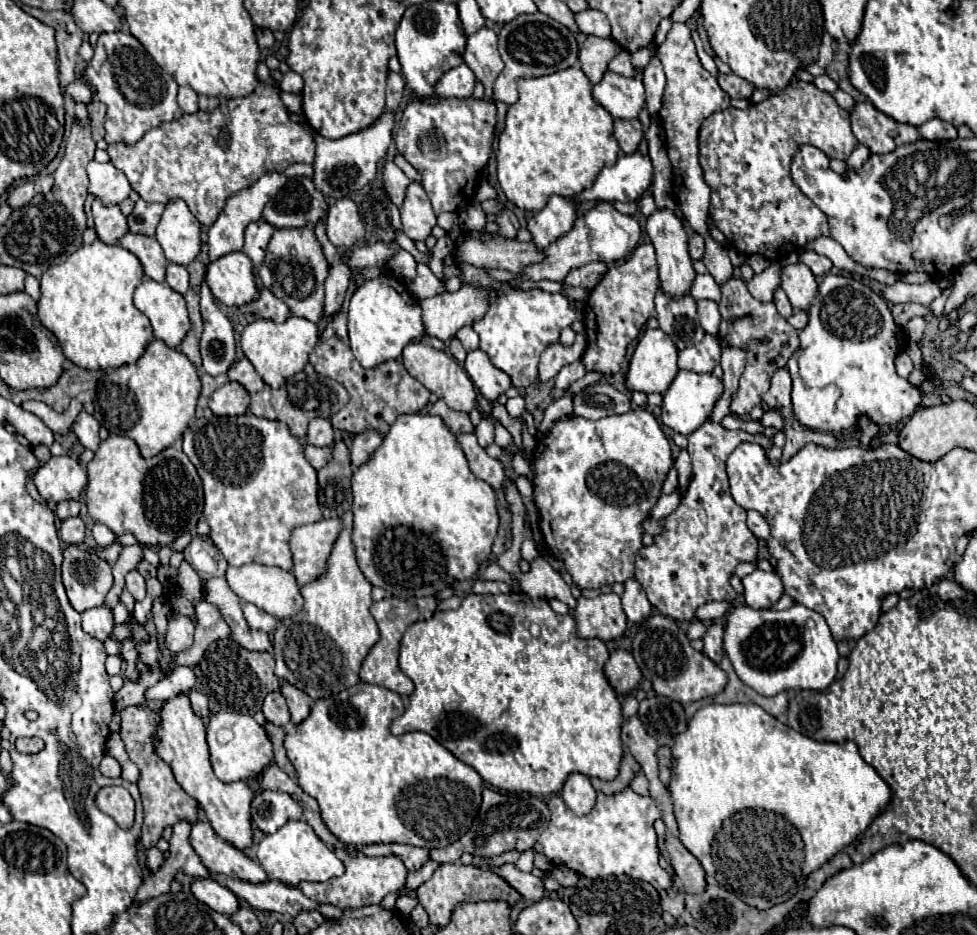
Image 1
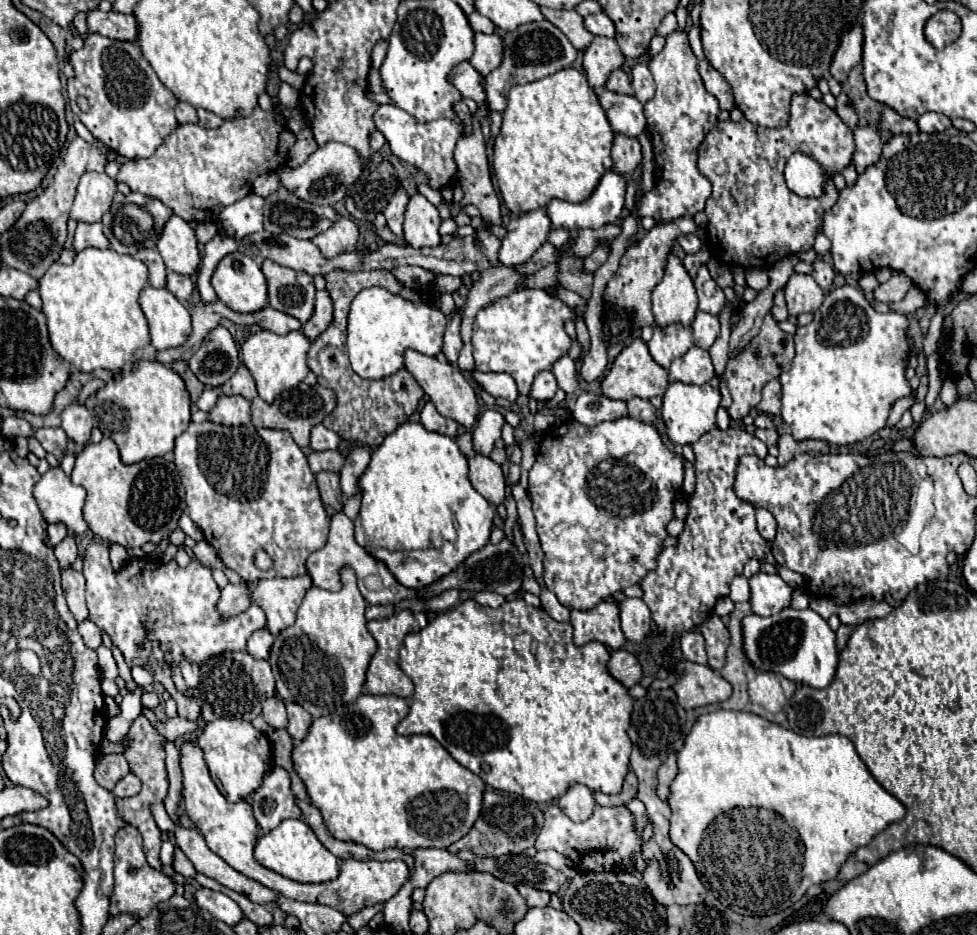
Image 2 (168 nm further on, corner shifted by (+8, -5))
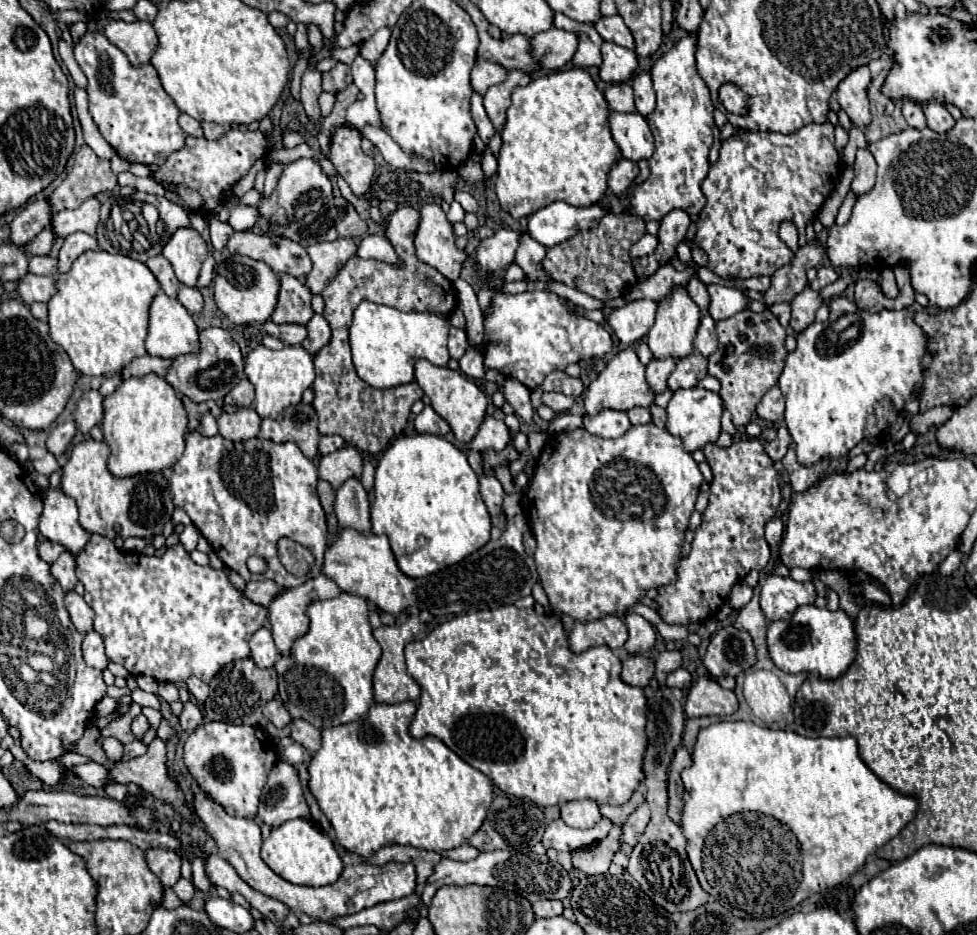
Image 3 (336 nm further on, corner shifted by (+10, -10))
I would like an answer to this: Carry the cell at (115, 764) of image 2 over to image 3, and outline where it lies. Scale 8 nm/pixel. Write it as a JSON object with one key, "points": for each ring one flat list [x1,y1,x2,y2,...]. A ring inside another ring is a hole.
{"points":[[136,739,133,742,124,746,124,754,122,757,123,761,128,761,132,758,142,756,147,751,147,746,140,740]]}

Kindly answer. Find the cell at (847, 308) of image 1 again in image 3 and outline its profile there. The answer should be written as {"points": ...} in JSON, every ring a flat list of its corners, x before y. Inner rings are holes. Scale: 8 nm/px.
{"points":[[846,297,832,299,830,317,824,323,812,323,796,335,798,347,788,353,778,387,786,397,786,427,796,443,796,455,802,465,812,465,822,457,840,457,856,447,864,437,880,437,890,421,898,417,912,389,922,385,920,359,926,353,926,335,914,323,908,309,868,313]]}

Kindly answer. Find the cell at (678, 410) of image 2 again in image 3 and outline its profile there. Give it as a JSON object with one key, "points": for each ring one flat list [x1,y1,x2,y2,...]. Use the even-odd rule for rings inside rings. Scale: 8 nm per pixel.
{"points":[[702,387,678,389,674,391,666,411,668,411,668,421,666,421,668,433,682,439,682,447,688,453,702,449,706,443,714,443,720,435,720,415,724,411,724,403,718,393,712,393]]}

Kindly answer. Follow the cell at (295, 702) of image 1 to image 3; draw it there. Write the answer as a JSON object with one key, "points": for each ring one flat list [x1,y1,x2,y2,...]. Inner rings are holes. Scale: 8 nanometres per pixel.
{"points":[[292,721,292,727,290,727,290,737,304,745,310,753,314,753,318,747,320,747,320,729,310,725,308,721]]}

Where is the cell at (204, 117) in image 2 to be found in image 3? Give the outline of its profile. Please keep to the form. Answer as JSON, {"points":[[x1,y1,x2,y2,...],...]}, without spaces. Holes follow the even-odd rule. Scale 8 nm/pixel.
{"points":[[202,123,202,129,204,129,204,137,206,139,220,139,224,135,224,127,222,125,216,125,216,123]]}

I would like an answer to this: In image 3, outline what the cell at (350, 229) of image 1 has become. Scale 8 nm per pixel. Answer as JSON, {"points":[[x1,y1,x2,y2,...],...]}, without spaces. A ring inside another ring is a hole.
{"points":[[338,237,336,241,328,243,316,243,308,247,308,255,312,259,312,271,306,277,308,289,316,295,322,293,322,289,336,277,336,273,342,269,342,265,356,255,356,243,346,237]]}

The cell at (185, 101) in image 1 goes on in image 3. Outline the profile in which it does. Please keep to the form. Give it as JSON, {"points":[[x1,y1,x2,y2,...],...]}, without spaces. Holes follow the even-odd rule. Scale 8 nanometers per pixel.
{"points":[[180,113,178,125,180,125,188,135,192,135,192,137,202,137,202,127,200,127,200,123,198,123,194,117,190,117,190,115,186,115,186,113]]}

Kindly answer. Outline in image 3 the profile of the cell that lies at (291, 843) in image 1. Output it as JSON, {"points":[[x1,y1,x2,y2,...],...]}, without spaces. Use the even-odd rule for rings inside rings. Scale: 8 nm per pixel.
{"points":[[308,819,286,821,280,827,272,829,270,837,264,839,262,843,262,861,276,875,296,885,312,885,312,887,330,885,342,873,342,861,334,849,332,839]]}

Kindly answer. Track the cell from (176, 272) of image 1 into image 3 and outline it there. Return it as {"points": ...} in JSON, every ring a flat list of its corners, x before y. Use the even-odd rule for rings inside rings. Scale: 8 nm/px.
{"points":[[180,285,178,287,178,301,188,309,188,313,198,313,204,305,204,299,196,287]]}

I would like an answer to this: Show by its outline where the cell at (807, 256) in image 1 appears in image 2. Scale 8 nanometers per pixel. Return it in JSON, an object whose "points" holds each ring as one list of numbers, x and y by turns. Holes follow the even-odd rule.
{"points":[[816,260,814,262,814,272,812,272,812,278,824,288,824,290,828,290,830,288,830,284,832,284,832,280,834,280,834,268,830,266,830,264,826,264,824,260]]}

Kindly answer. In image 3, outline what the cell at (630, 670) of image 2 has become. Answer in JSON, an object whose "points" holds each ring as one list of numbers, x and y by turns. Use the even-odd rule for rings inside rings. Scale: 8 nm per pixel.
{"points":[[630,655,622,661,622,681,634,687,646,687,654,677,654,663,648,657]]}

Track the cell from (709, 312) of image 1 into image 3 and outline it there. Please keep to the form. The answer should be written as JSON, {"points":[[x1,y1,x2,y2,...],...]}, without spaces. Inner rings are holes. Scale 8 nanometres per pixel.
{"points":[[704,315,700,321,700,327,696,331,694,339,694,349,702,353,704,357,710,357,718,349,718,337,714,331,714,319,710,315]]}

